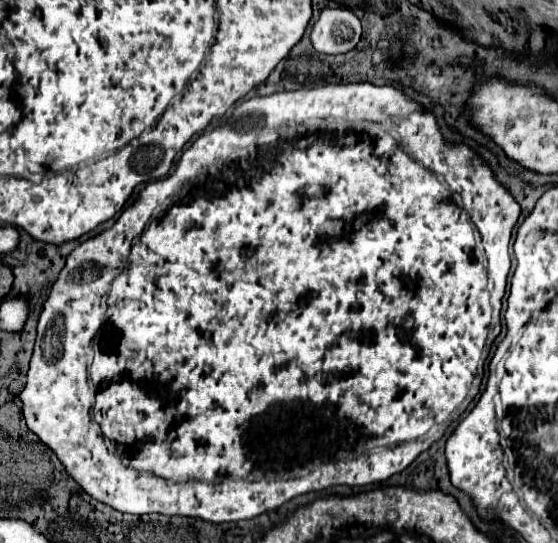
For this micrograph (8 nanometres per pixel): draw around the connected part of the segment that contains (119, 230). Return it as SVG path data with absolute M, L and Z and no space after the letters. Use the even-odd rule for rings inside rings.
M357 82L357 84L325 84L317 88L303 88L295 92L275 92L269 96L255 96L235 106L233 110L235 124L221 124L213 130L205 130L179 158L175 172L167 176L165 180L157 180L147 184L139 196L121 212L117 222L99 232L97 236L81 242L65 262L65 268L61 270L57 282L51 288L51 294L47 302L43 304L43 312L39 316L37 324L37 342L33 350L33 358L27 372L27 384L23 392L19 394L23 402L23 418L33 430L39 440L49 446L61 464L65 466L65 472L95 500L127 514L167 514L167 516L195 516L201 520L209 520L215 524L221 522L239 522L245 518L255 518L263 512L277 510L281 504L289 502L295 496L307 494L307 492L319 492L327 490L331 486L367 486L375 482L383 482L389 476L403 472L423 450L427 450L437 438L445 434L445 430L451 426L453 420L457 420L457 408L463 406L471 382L477 374L477 362L481 358L481 350L485 346L489 326L491 326L491 302L489 302L489 288L487 286L505 286L507 274L509 274L509 240L513 226L519 220L521 208L517 200L511 196L511 192L495 178L495 172L487 164L487 160L479 158L467 144L463 142L447 142L439 130L437 116L433 112L427 112L423 104L417 100L405 96L401 90L393 86L373 86L369 82ZM471 222L475 224L481 240L475 240ZM455 338L475 338L475 342L467 342L467 346L459 344ZM93 352L91 366L87 366L87 354ZM273 406L273 416L265 416L267 410Z

